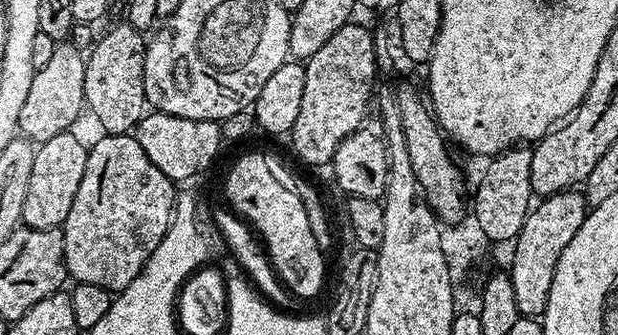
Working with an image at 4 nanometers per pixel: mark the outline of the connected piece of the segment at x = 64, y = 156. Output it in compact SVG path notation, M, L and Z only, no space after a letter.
M76 131L60 132L55 134L55 138L47 138L47 142L36 145L35 166L31 166L31 183L27 185L27 199L23 201L23 214L21 215L21 224L26 228L61 228L65 223L67 214L71 214L71 202L75 202L75 194L79 191L79 182L83 182L83 170L87 170L87 158L89 157L89 148L79 137Z

